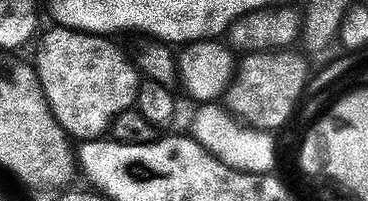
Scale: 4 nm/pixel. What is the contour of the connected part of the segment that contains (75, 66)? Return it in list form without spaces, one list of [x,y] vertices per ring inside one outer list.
[[[61,26],[51,32],[38,48],[36,69],[44,94],[54,116],[66,133],[82,142],[94,142],[109,133],[119,116],[131,111],[138,102],[140,72],[133,59],[129,60],[105,36],[91,36],[89,32],[74,32]]]

